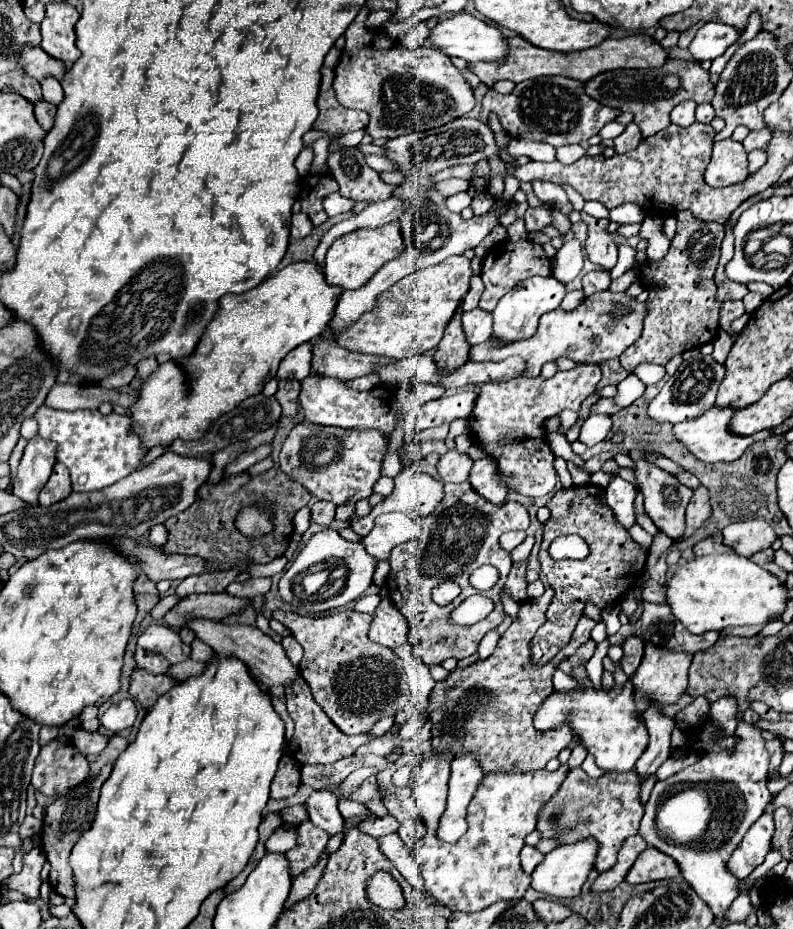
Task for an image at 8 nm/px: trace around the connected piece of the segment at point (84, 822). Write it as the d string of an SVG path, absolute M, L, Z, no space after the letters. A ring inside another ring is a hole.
M105 764L101 768L101 772L91 778L89 782L89 790L85 790L85 782L71 788L65 796L59 796L49 808L47 814L43 818L43 832L41 832L41 850L47 856L49 864L51 864L51 888L65 898L75 898L75 890L73 890L73 882L71 882L71 866L67 864L69 852L73 848L73 844L79 840L79 836L93 824L95 812L97 812L97 800L99 800L99 790L103 786L103 782L109 778L113 764Z

